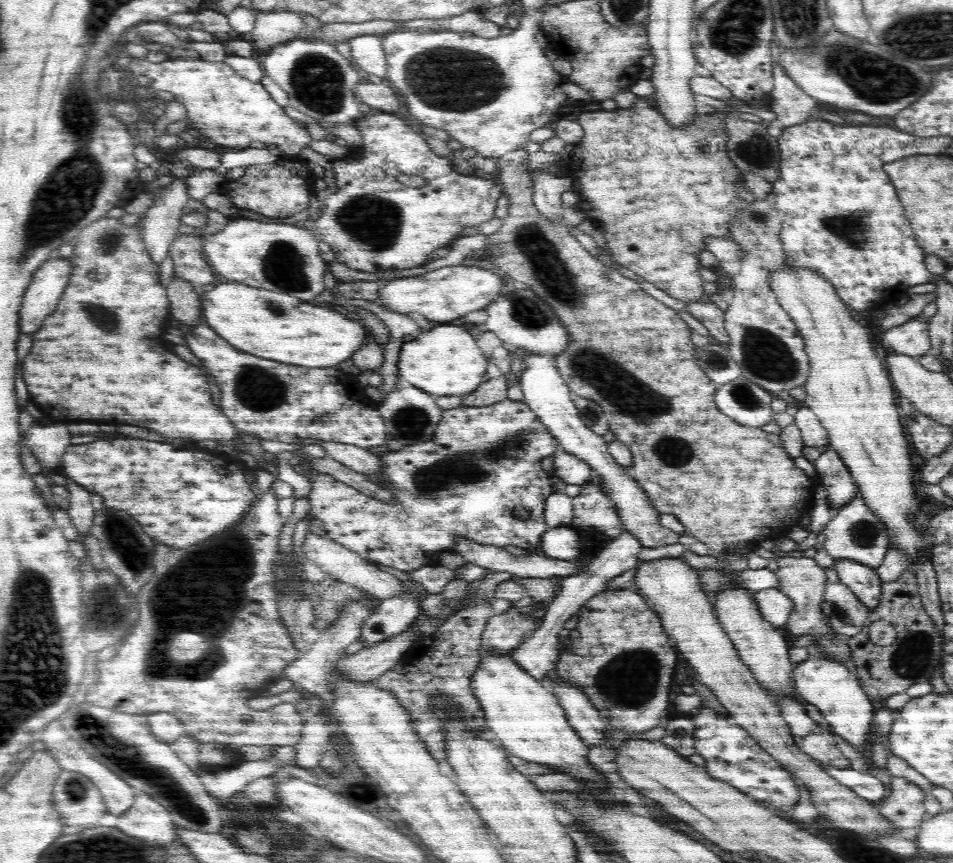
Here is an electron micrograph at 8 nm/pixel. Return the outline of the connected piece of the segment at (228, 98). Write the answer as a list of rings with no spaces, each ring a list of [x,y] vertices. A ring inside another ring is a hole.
[[[133,59],[128,68],[136,79],[137,89],[140,91],[167,90],[172,92],[175,98],[184,103],[188,111],[188,122],[198,134],[208,138],[212,143],[230,148],[245,149],[251,142],[264,142],[264,144],[278,147],[284,154],[298,155],[300,150],[306,148],[312,138],[301,124],[289,118],[264,89],[261,83],[255,83],[244,78],[232,67],[220,62],[206,62],[206,60],[170,60],[165,62],[148,62],[148,60]]]

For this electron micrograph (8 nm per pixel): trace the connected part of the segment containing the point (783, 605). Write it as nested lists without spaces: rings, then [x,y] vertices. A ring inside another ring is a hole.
[[[779,588],[763,589],[753,595],[757,601],[760,616],[772,626],[784,629],[788,624],[790,614],[794,612],[792,600]]]

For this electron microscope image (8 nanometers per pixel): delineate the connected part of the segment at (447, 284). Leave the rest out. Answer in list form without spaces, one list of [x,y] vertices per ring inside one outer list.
[[[450,266],[438,268],[420,276],[394,278],[378,291],[377,303],[386,310],[400,314],[420,314],[426,320],[438,323],[451,321],[465,316],[468,312],[486,308],[502,292],[506,276],[499,270],[488,271],[477,267]]]

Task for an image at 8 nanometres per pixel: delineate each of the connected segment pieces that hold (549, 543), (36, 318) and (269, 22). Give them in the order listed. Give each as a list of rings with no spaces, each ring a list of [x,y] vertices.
[[[568,527],[549,528],[540,538],[539,546],[548,558],[576,560],[584,551],[585,542],[578,532]]]
[[[54,255],[33,272],[32,282],[25,289],[20,305],[20,332],[34,334],[56,310],[72,276],[72,265],[70,259]]]
[[[257,11],[256,27],[252,30],[257,58],[263,57],[262,53],[269,48],[295,38],[305,38],[312,32],[296,12]]]

